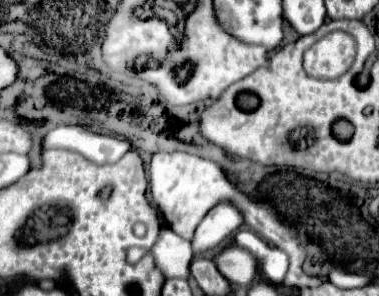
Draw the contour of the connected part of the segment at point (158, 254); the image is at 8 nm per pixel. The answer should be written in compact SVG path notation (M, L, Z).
M163 226L155 246L151 248L155 266L163 272L165 280L169 278L187 278L189 264L193 258L191 242L177 236L171 228Z

